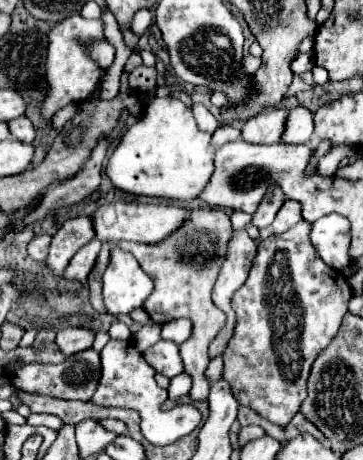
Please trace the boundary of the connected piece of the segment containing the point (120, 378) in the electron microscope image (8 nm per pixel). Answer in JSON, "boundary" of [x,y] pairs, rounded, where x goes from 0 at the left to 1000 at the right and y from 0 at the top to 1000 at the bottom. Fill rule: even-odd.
{"boundary":[[[303,735],[298,748],[281,757],[275,774],[281,774],[281,822],[253,874],[275,883],[331,883],[331,887],[358,887],[386,896],[391,943],[408,961],[468,965],[523,943],[551,922],[551,896],[529,880],[490,880],[466,893],[446,891],[457,852],[430,835],[424,800],[397,783],[391,765],[369,752],[364,739]]]}

